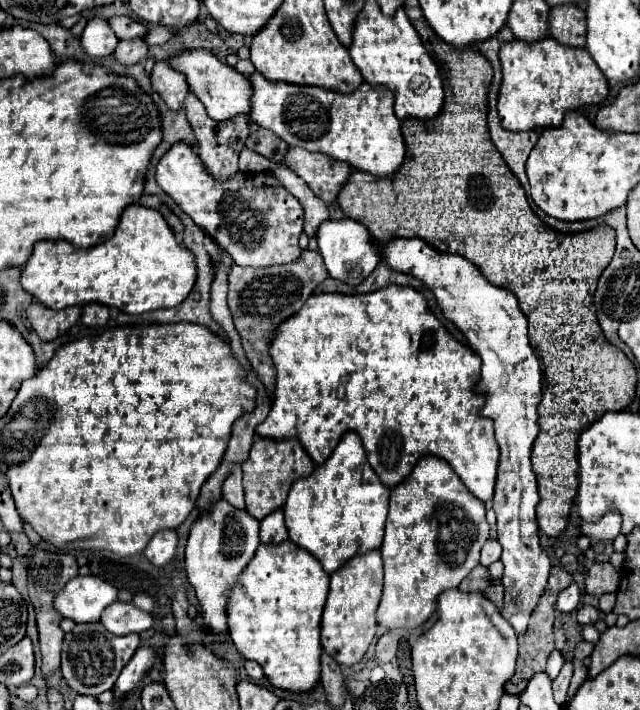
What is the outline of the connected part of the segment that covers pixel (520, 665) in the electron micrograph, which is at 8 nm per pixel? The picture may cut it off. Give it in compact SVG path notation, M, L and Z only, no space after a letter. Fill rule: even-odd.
M553 566L551 576L549 576L547 590L541 594L541 600L539 600L539 604L535 606L535 610L533 610L533 614L531 614L529 630L527 630L527 634L519 636L519 658L517 658L517 668L515 668L513 678L511 678L511 680L507 682L507 686L505 686L505 692L507 692L507 694L521 694L521 692L527 688L529 678L531 678L533 674L545 670L545 660L547 660L547 656L549 656L549 654L553 652L553 648L555 648L555 642L553 642L553 620L555 620L553 612L555 612L555 598L557 598L557 594L559 594L563 588L567 588L571 582L573 582L573 576L571 576L567 570L563 570L561 566Z

